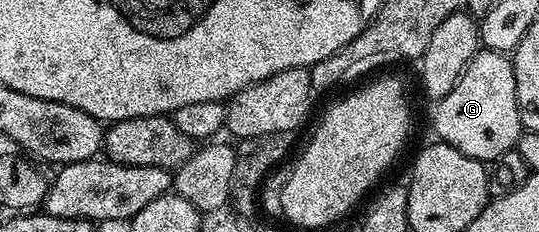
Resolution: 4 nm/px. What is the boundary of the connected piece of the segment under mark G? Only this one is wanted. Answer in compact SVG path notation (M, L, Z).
M478 49L476 56L465 65L455 88L436 103L433 130L440 141L455 147L467 156L486 164L492 163L503 152L514 149L517 138L523 133L513 60L500 50Z

